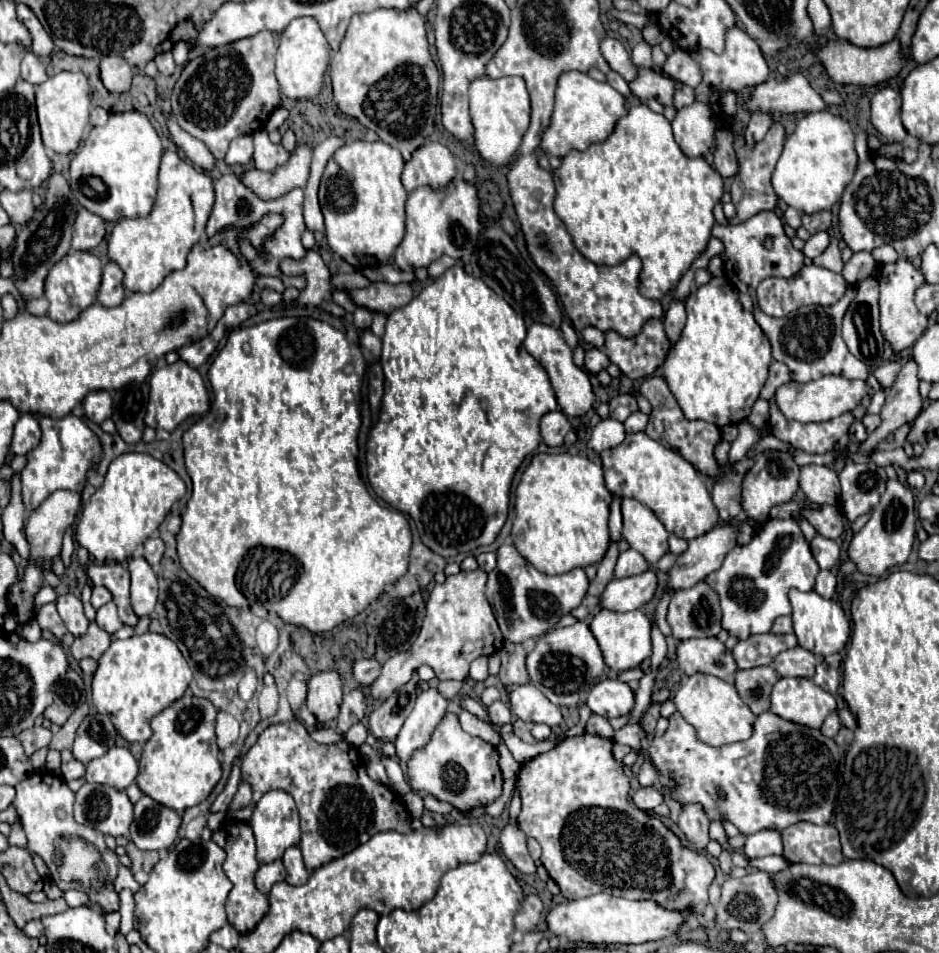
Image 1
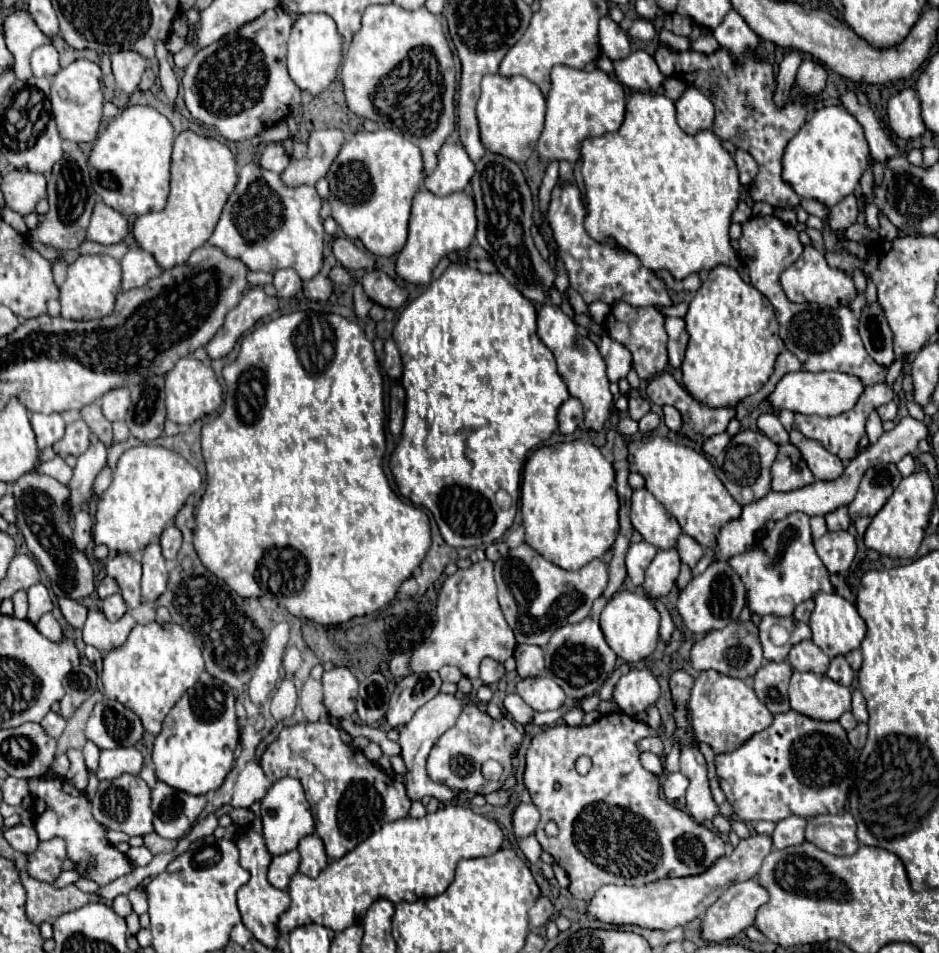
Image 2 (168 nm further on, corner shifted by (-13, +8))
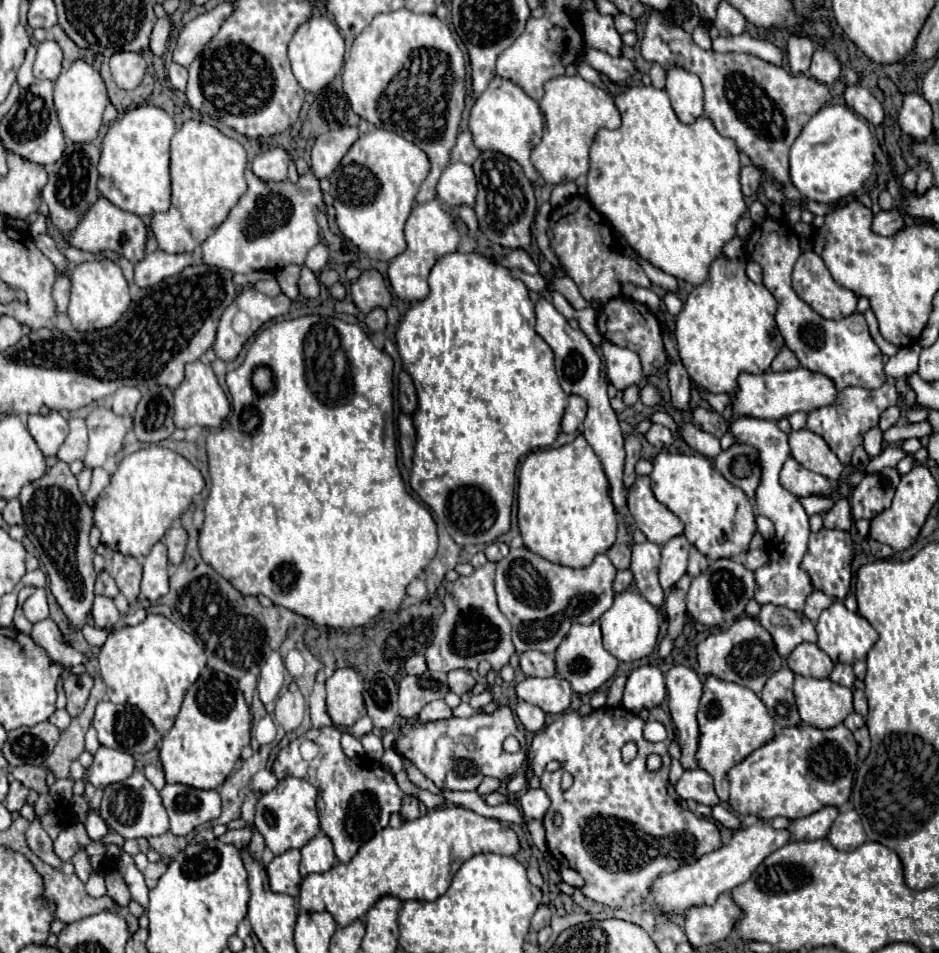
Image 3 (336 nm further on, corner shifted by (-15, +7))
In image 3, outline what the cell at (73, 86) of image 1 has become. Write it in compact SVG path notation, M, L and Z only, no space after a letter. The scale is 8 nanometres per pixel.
M76 60L54 82L54 106L58 112L58 120L64 130L64 136L72 142L92 142L98 136L106 104L108 104L108 94L104 80L100 72L84 60Z

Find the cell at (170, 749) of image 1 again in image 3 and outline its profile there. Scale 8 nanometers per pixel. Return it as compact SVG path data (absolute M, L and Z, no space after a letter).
M204 668L200 672L200 678L186 692L172 730L160 742L160 762L166 774L166 782L186 784L200 790L216 790L234 770L242 748L250 744L250 718L250 708L244 702L238 682L230 676L224 676L224 672L212 672L210 668Z

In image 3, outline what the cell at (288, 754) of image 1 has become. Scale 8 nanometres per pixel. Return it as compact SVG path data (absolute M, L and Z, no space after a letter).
M336 726L320 728L320 730L308 730L304 738L316 742L320 746L320 752L314 760L304 762L300 758L300 740L292 740L286 748L280 750L278 758L274 760L272 772L276 778L302 778L308 780L314 788L322 790L320 794L320 828L334 844L334 854L340 862L348 862L362 844L366 844L374 834L378 834L388 822L394 812L402 806L402 790L398 788L394 776L384 770L384 766L378 760L372 760L368 756L348 758L340 746L340 732Z

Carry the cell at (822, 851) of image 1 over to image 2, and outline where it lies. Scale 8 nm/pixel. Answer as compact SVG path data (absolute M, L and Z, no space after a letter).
M848 811L812 817L806 827L806 841L832 855L854 855L860 847L856 837L856 821Z

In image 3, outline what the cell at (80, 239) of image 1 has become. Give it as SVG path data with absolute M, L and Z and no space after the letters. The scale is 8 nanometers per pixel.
M100 196L98 202L86 212L84 220L80 222L80 228L76 228L76 232L72 232L72 244L70 246L76 246L84 252L116 250L118 254L126 256L132 264L136 264L136 260L142 260L146 256L144 244L146 244L146 226L144 226L144 222L136 214L124 212L124 210L116 208L110 200Z

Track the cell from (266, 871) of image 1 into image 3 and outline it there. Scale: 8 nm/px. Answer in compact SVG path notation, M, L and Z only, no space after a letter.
M288 850L288 852L276 856L266 866L266 872L270 878L270 888L274 892L298 896L298 888L302 882L302 876L298 872L298 864L300 864L300 850Z

